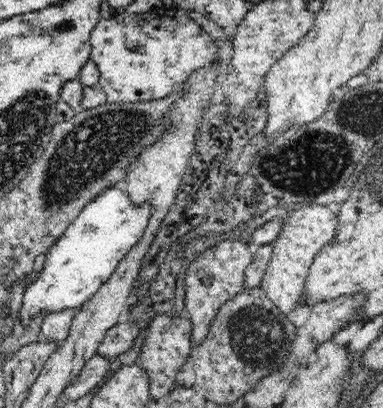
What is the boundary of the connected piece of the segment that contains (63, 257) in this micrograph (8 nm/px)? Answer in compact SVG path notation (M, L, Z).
M113 186L89 201L83 211L63 231L63 235L45 253L43 271L25 288L22 306L17 312L21 325L35 328L47 312L76 311L97 293L115 272L121 259L135 247L151 217L151 204L133 204L123 186Z

